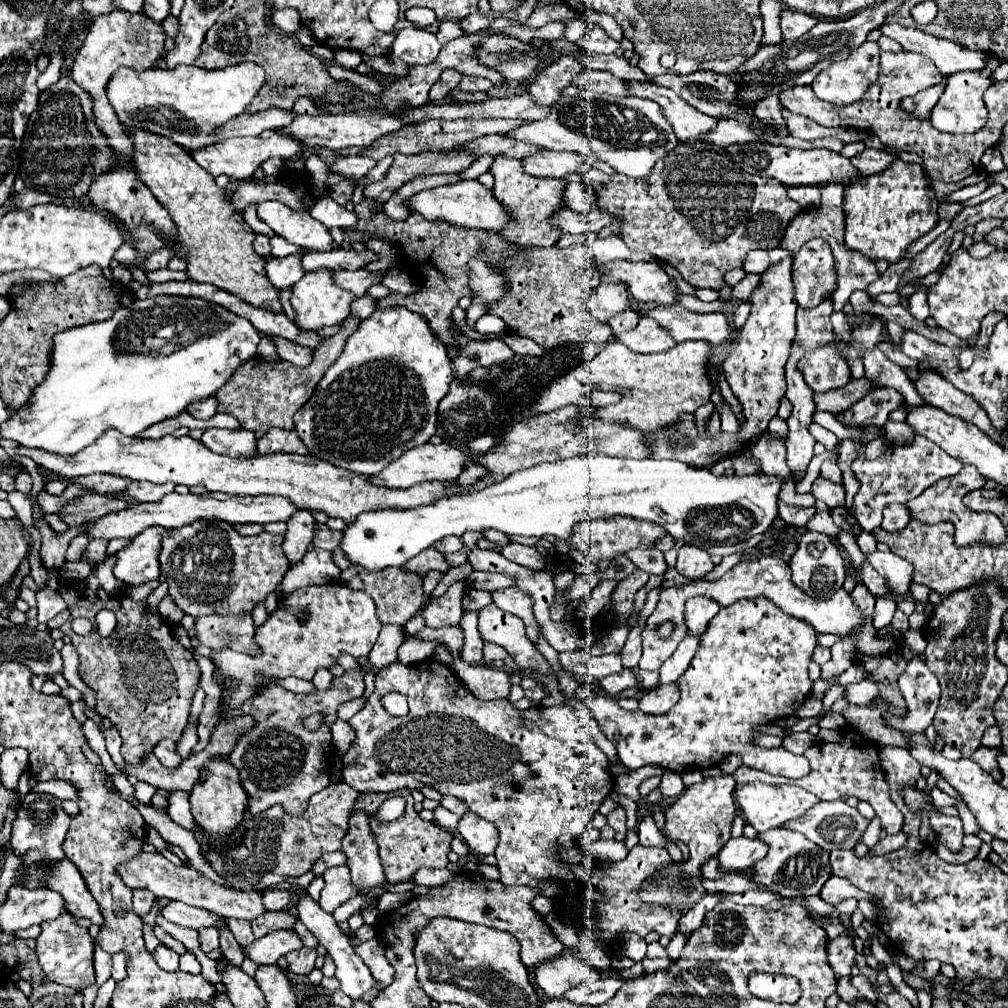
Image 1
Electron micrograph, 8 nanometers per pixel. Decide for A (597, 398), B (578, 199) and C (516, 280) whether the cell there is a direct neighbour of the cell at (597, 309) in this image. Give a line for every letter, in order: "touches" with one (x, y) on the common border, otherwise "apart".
A: apart
B: apart
C: touches (587, 307)

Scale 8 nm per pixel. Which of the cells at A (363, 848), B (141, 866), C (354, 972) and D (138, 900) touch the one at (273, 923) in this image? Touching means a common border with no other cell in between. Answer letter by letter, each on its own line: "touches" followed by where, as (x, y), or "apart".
A: apart
B: touches (258, 916)
C: touches (296, 916)
D: apart

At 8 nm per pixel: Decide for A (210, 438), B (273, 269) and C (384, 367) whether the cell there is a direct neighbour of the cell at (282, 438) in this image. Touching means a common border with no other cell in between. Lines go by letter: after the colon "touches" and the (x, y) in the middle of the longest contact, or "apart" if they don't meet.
A: touches (255, 445)
B: apart
C: touches (301, 440)

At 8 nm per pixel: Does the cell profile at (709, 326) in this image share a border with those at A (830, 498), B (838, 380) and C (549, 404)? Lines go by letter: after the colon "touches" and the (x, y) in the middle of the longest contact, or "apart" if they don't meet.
A: apart
B: apart
C: touches (697, 339)

